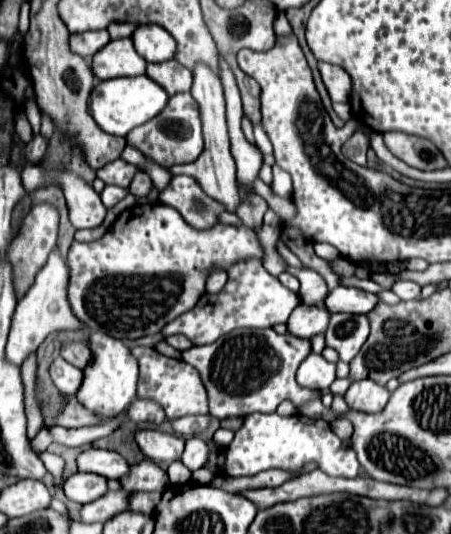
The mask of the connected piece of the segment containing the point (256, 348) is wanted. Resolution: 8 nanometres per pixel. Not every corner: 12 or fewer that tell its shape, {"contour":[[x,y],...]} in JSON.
{"contour":[[241,328],[181,358],[223,420],[321,398],[297,384],[311,344]]}

